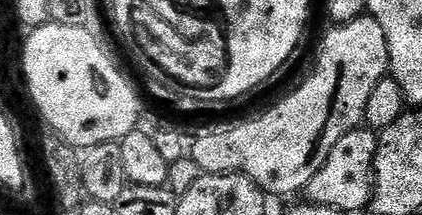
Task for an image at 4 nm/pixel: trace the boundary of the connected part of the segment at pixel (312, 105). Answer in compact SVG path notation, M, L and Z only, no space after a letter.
M372 16L356 18L342 26L334 25L321 42L321 55L317 67L302 81L296 90L287 97L270 106L268 110L232 124L213 128L210 134L201 134L191 142L191 157L199 164L202 174L245 174L266 195L300 195L305 185L323 168L331 156L331 148L347 136L347 132L358 129L365 121L367 102L375 88L390 73L387 36L377 19Z

